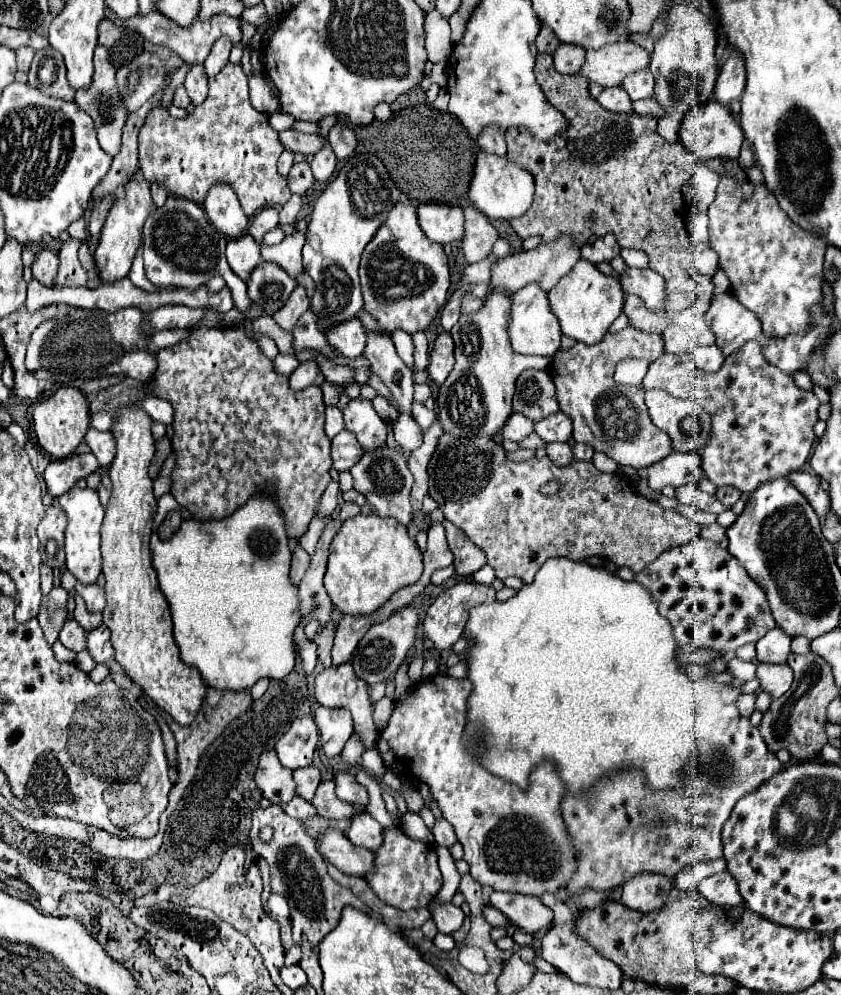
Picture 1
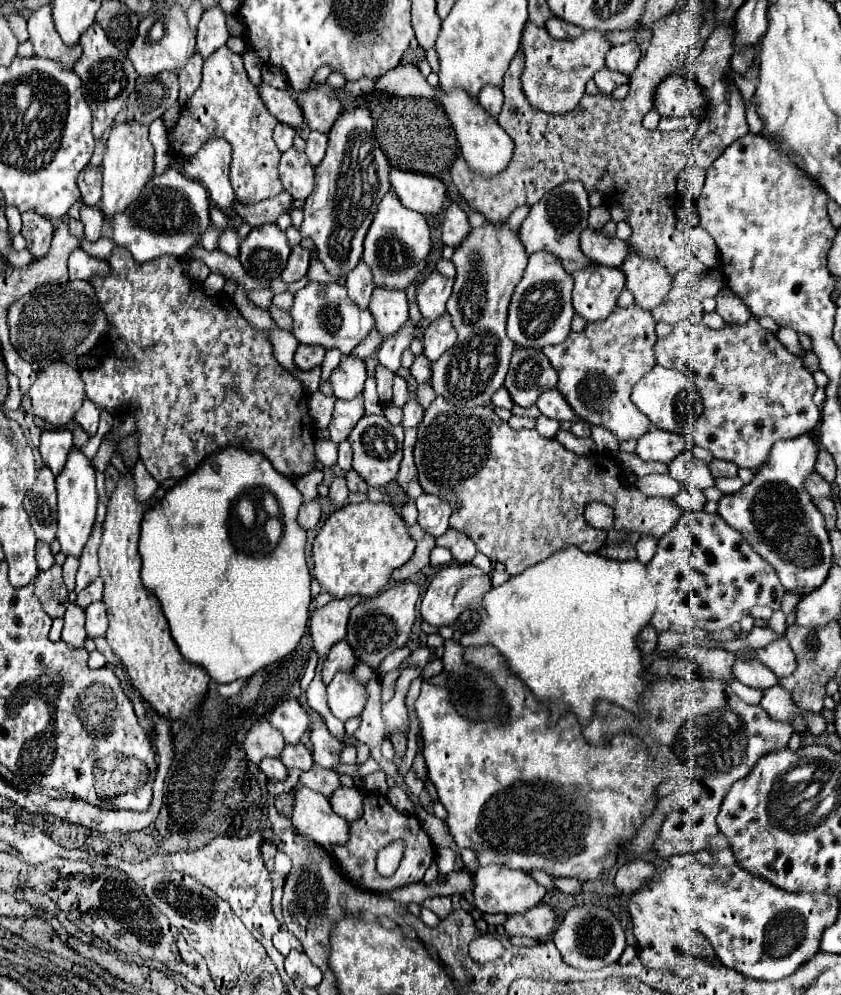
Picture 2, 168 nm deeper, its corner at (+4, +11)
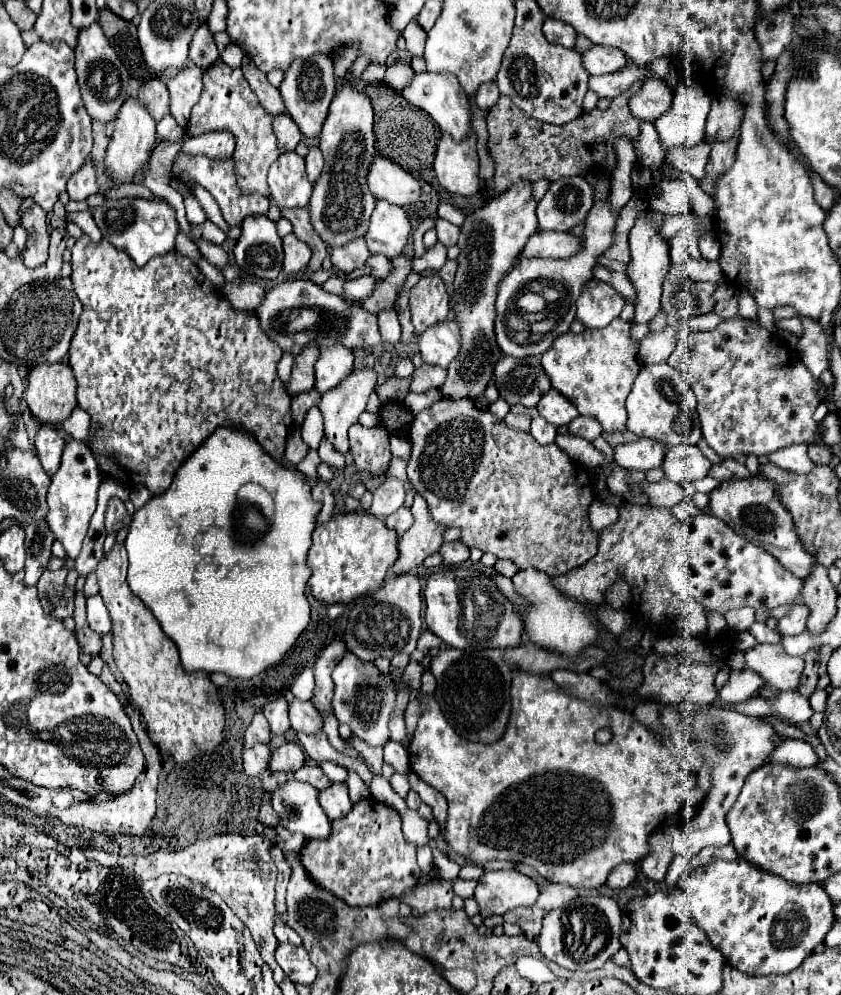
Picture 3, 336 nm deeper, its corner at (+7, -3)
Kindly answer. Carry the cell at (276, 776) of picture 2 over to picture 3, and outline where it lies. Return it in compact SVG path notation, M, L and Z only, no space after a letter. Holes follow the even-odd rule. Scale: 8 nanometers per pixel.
M254 746L250 750L242 750L244 770L248 776L264 776L268 772L270 762L270 746Z

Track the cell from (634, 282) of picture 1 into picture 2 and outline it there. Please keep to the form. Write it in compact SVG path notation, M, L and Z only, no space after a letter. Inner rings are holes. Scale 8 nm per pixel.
M585 228L579 238L581 250L593 262L599 262L609 268L621 268L627 258L627 242L619 240L615 234L605 234L603 230Z

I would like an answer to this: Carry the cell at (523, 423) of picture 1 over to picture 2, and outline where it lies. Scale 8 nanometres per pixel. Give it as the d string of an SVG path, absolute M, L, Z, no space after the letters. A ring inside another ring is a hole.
M499 388L495 394L493 394L493 404L495 406L501 406L501 408L507 408L511 410L513 408L513 400L509 396L509 392L505 388Z

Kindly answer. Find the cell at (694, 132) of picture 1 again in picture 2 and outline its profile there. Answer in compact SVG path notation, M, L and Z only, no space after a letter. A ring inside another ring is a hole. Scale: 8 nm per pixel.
M665 76L653 94L653 106L661 116L693 116L701 120L707 112L703 90L697 84L689 84L683 76Z

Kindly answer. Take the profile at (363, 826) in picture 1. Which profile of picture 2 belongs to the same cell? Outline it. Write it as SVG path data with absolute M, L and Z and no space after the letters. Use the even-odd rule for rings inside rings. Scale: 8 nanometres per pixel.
M339 786L331 798L331 808L341 816L345 818L347 822L351 820L357 820L359 818L359 812L361 812L361 806L363 806L363 796L357 788L347 788L347 786Z

